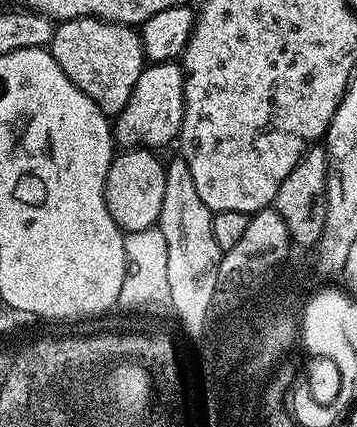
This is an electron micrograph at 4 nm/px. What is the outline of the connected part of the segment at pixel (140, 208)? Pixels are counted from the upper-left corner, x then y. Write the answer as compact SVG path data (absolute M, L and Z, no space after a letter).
M146 149L124 150L113 157L110 172L106 172L104 199L106 208L125 234L151 230L157 225L165 199L165 163L156 159L153 151Z

